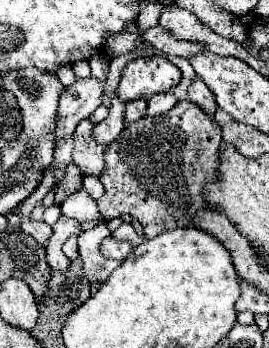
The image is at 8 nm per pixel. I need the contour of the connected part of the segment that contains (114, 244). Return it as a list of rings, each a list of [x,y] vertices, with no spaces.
[[[112,236],[104,238],[102,244],[100,244],[100,252],[106,256],[106,258],[114,258],[114,260],[124,260],[130,252],[132,252],[132,246],[128,242],[122,242],[122,240],[116,240]]]

